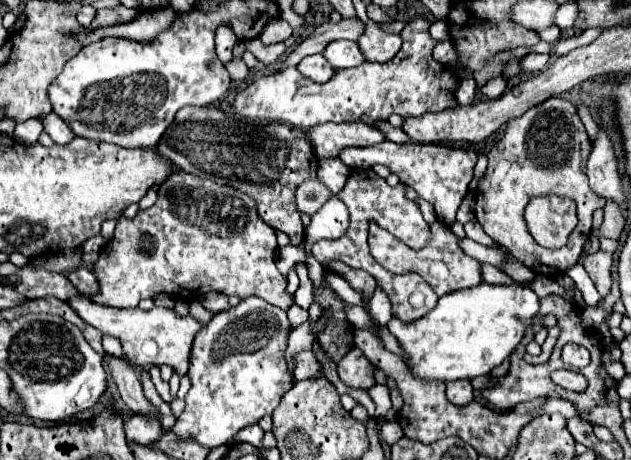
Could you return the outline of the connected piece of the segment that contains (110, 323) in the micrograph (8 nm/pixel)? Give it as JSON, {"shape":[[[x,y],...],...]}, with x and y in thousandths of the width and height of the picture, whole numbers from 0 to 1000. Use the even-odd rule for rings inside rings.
{"shape":[[[120,646],[111,654],[114,672],[146,711],[158,715],[168,728],[177,728],[190,737],[197,776],[219,798],[235,798],[235,793],[269,793],[273,802],[282,807],[282,815],[295,815],[298,793],[301,793],[301,759],[307,728],[320,715],[320,702],[314,702],[304,685],[285,689],[279,676],[263,672],[263,667],[241,667],[238,676],[225,676],[222,667],[209,672],[181,672],[181,667],[162,667],[152,663],[139,650]]]}

